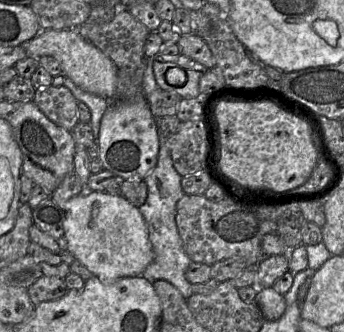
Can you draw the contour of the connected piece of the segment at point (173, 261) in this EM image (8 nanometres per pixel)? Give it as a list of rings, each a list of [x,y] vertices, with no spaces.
[[[160,134],[159,141],[160,148],[157,164],[143,179],[148,188],[147,199],[138,208],[147,224],[148,236],[154,252],[152,262],[140,276],[151,283],[157,280],[168,281],[188,300],[193,295],[193,292],[192,284],[186,279],[185,273],[192,261],[184,250],[175,219],[177,203],[184,195],[181,187],[182,176],[173,166],[170,151],[167,147],[167,137]]]

